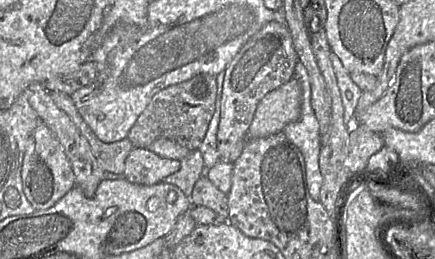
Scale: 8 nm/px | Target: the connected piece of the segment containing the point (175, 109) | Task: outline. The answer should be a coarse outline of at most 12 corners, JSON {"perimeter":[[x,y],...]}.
{"perimeter":[[198,74],[157,93],[129,130],[133,148],[160,138],[201,145],[218,98]]}

